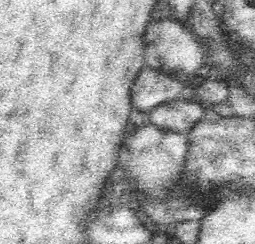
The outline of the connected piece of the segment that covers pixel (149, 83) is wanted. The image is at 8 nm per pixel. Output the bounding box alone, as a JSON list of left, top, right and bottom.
[131,65,185,112]

